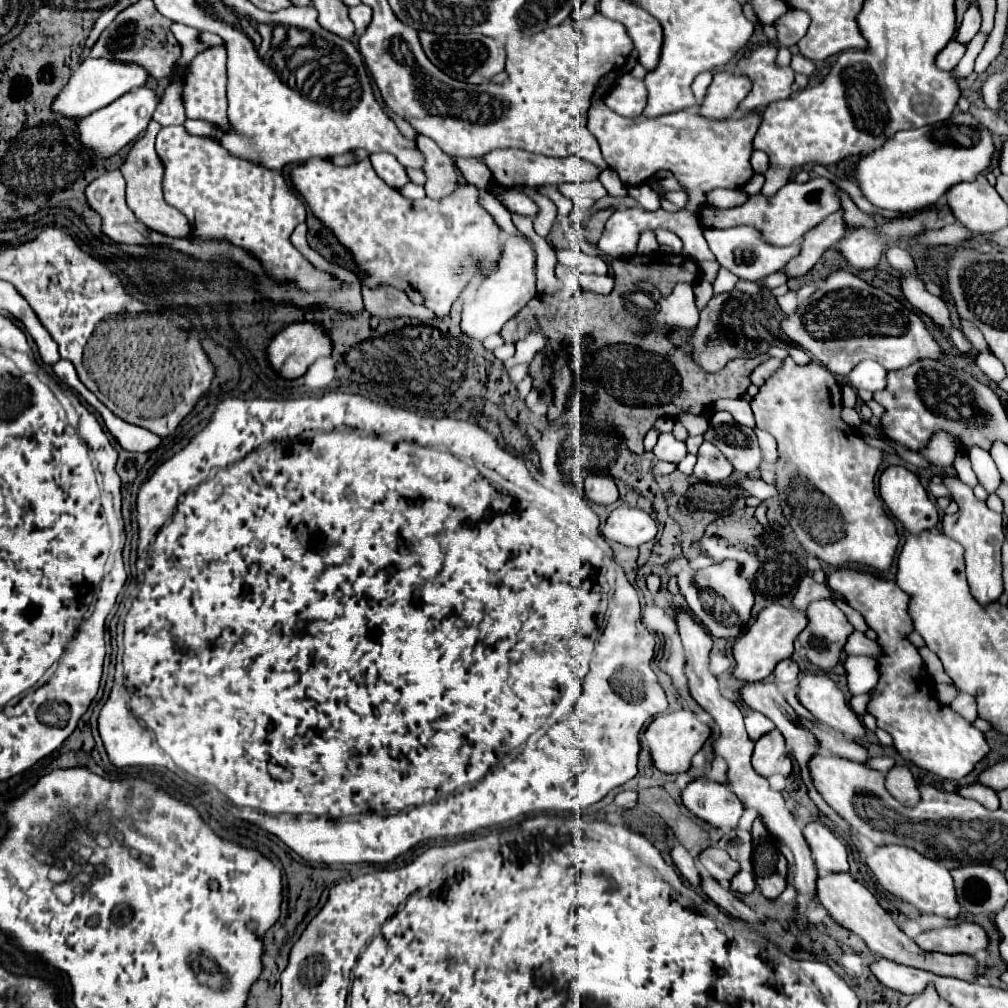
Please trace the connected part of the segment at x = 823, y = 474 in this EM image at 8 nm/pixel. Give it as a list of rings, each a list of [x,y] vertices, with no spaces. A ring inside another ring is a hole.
[[[783,359],[783,365],[759,387],[759,393],[751,401],[755,425],[771,433],[777,441],[779,459],[775,463],[775,489],[779,493],[781,511],[793,529],[797,541],[807,553],[823,559],[829,565],[863,565],[875,571],[885,571],[893,563],[899,535],[895,523],[887,517],[883,503],[875,495],[875,473],[881,465],[883,453],[879,447],[871,447],[857,435],[841,417],[841,385],[823,369],[823,365],[811,361],[797,365],[793,359]]]

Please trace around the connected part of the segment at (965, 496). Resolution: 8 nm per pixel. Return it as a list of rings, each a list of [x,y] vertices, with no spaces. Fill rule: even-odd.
[[[945,477],[943,485],[949,489],[953,501],[959,505],[957,521],[949,525],[949,519],[943,521],[943,533],[955,541],[959,541],[965,547],[965,565],[967,565],[967,581],[971,587],[971,593],[975,599],[979,599],[983,605],[999,599],[1003,593],[1003,579],[1001,579],[1001,545],[1005,541],[1003,533],[1003,521],[1001,515],[991,511],[985,501],[979,501],[973,495],[973,489],[965,485],[957,477]]]

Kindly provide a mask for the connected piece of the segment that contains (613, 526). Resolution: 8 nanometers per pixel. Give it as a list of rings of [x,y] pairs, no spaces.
[[[617,507],[607,517],[601,535],[627,547],[639,547],[657,535],[657,523],[641,509]]]

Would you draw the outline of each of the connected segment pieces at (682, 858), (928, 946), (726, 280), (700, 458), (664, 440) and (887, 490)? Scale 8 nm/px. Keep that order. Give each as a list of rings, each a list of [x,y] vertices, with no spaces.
[[[675,845],[675,849],[671,851],[671,857],[673,857],[673,863],[677,865],[677,869],[681,871],[681,875],[693,887],[699,887],[701,885],[701,875],[699,875],[699,869],[697,869],[695,859],[691,857],[691,853],[683,845]]]
[[[959,923],[955,927],[941,927],[933,931],[925,931],[915,937],[915,943],[925,951],[939,951],[947,955],[975,955],[989,947],[989,937],[981,925],[975,923]]]
[[[721,267],[719,273],[717,273],[717,279],[715,279],[715,283],[713,283],[713,291],[715,291],[715,295],[721,295],[721,293],[731,291],[731,289],[735,287],[737,281],[739,281],[739,277],[735,277],[733,273],[727,273],[727,271]]]
[[[703,441],[703,445],[699,447],[697,453],[697,463],[695,463],[695,477],[707,483],[717,483],[727,479],[733,473],[731,463],[719,453],[719,449],[715,449],[715,445]]]
[[[663,433],[663,435],[659,435],[659,441],[653,449],[653,455],[659,461],[667,461],[667,463],[677,465],[687,455],[687,449],[685,449],[685,443],[677,441],[671,433]]]
[[[899,465],[887,467],[879,479],[879,493],[889,511],[909,531],[919,533],[939,523],[937,507],[913,471]]]

